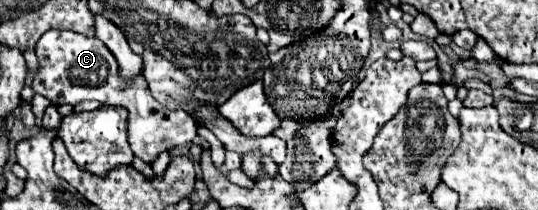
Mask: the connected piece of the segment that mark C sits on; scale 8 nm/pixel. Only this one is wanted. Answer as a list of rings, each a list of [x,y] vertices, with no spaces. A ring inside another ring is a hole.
[[[49,30],[47,34],[41,36],[41,40],[35,46],[35,54],[39,60],[39,70],[33,78],[33,92],[41,94],[45,98],[49,98],[53,104],[79,104],[83,100],[97,100],[103,104],[115,104],[115,106],[125,106],[129,110],[129,134],[131,134],[131,148],[135,152],[135,156],[139,156],[145,162],[153,162],[153,158],[167,150],[169,146],[181,146],[181,144],[189,144],[193,142],[193,138],[197,136],[197,126],[195,120],[191,116],[187,116],[185,110],[175,108],[175,102],[169,100],[165,106],[159,104],[153,96],[151,90],[147,90],[147,82],[145,78],[139,74],[131,80],[123,80],[119,76],[119,64],[115,60],[115,56],[111,56],[111,50],[107,50],[107,46],[103,46],[103,42],[99,42],[99,38],[95,36],[83,36],[83,34],[75,34],[71,30]]]

